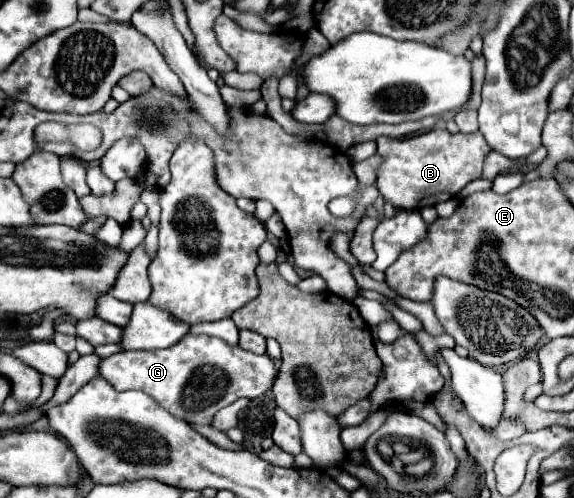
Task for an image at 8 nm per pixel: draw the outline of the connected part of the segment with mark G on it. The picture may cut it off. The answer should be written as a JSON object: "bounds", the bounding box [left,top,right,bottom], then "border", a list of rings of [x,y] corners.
{"bounds":[99,335,277,425],"border":[[[185,335],[177,345],[159,349],[159,351],[121,351],[107,359],[101,359],[99,363],[99,375],[107,379],[117,391],[127,389],[139,389],[149,393],[155,401],[159,401],[167,411],[177,411],[181,419],[187,419],[189,423],[199,425],[211,425],[213,415],[221,409],[231,405],[233,401],[247,397],[259,397],[263,395],[277,377],[277,365],[267,355],[253,355],[241,347],[231,347],[229,343],[209,337],[209,335]]]}

